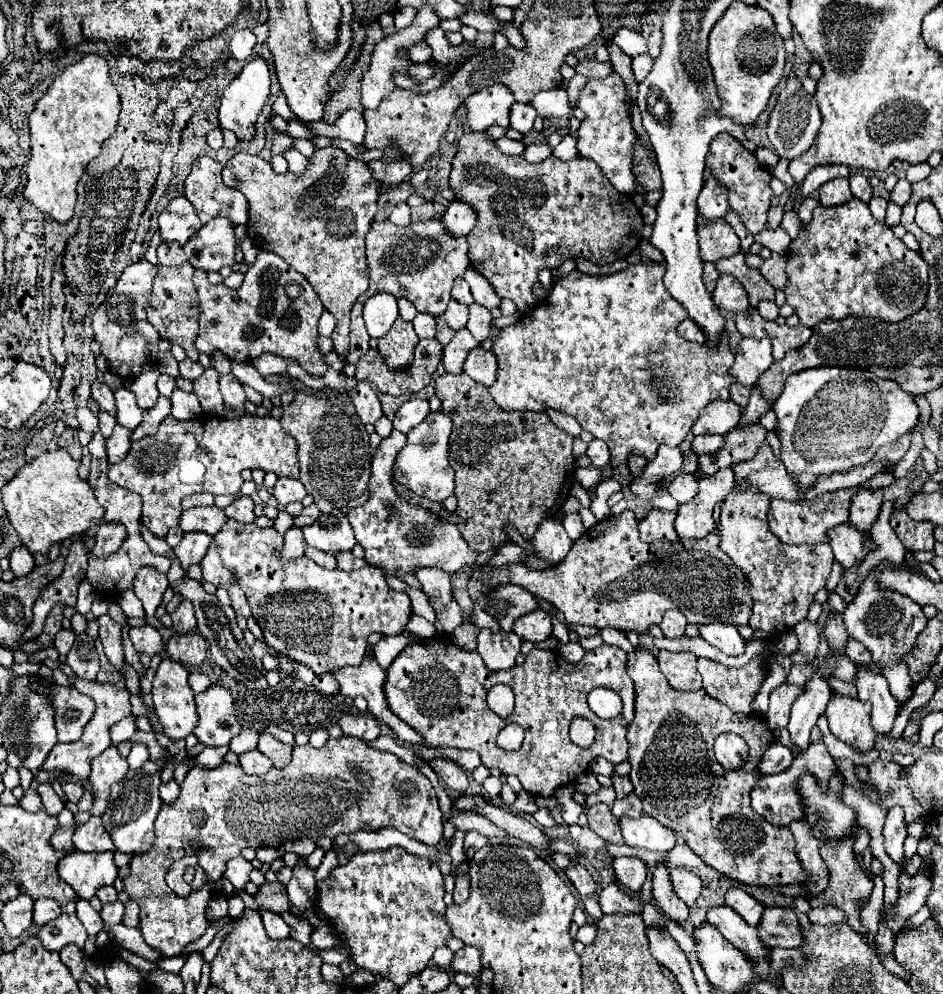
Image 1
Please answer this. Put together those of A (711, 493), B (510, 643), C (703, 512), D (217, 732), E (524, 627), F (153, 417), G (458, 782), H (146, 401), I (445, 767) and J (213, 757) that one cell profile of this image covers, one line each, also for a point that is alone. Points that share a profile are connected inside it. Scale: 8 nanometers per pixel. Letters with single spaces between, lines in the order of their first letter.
A C
B
D
E
F
G I
H
J

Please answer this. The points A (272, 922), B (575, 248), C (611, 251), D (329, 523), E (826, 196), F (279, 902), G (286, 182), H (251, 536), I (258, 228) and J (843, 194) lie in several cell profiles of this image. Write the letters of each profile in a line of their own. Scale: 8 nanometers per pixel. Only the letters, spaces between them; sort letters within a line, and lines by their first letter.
A
B C
D
E J
F
G I
H

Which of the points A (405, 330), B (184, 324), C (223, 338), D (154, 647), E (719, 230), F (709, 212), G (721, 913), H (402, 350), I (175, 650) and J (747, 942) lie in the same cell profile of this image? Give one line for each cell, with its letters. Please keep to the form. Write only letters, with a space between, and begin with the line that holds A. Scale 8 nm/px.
A H
B
C
D
E
F
G J
I

